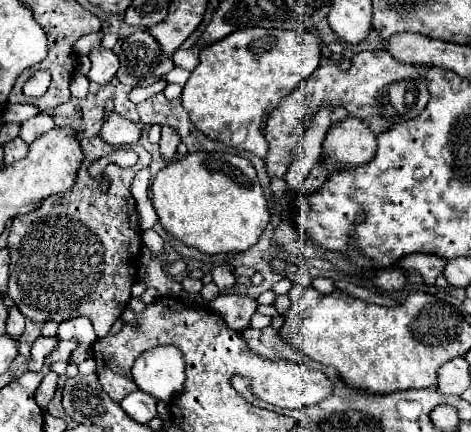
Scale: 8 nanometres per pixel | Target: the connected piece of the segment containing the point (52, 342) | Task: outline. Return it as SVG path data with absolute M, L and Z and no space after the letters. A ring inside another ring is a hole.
M39 336L39 338L33 342L33 346L31 346L29 370L39 372L41 366L43 366L43 362L45 362L45 358L47 358L51 352L57 350L57 342L59 342L57 338L43 338L43 336Z

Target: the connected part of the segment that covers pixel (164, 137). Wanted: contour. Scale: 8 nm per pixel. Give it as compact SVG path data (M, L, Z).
M163 126L159 146L161 146L163 158L165 158L165 160L173 160L173 158L175 158L175 152L177 152L177 146L179 146L179 134L177 134L173 128Z

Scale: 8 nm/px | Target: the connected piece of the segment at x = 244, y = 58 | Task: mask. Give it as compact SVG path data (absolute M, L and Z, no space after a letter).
M245 28L237 30L231 36L203 48L199 52L199 64L191 72L187 84L183 86L181 102L183 108L189 112L191 122L211 140L223 142L232 148L239 148L245 152L253 152L261 160L265 160L267 154L267 140L265 140L265 124L269 114L279 106L279 102L289 96L293 90L297 90L301 84L307 82L307 78L315 72L319 66L321 56L321 40L317 38L319 50L293 50L295 44L303 42L315 42L315 34L305 30L267 30L267 28Z

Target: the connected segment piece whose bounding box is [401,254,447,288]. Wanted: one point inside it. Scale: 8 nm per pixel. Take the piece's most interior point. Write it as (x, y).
(428, 266)

